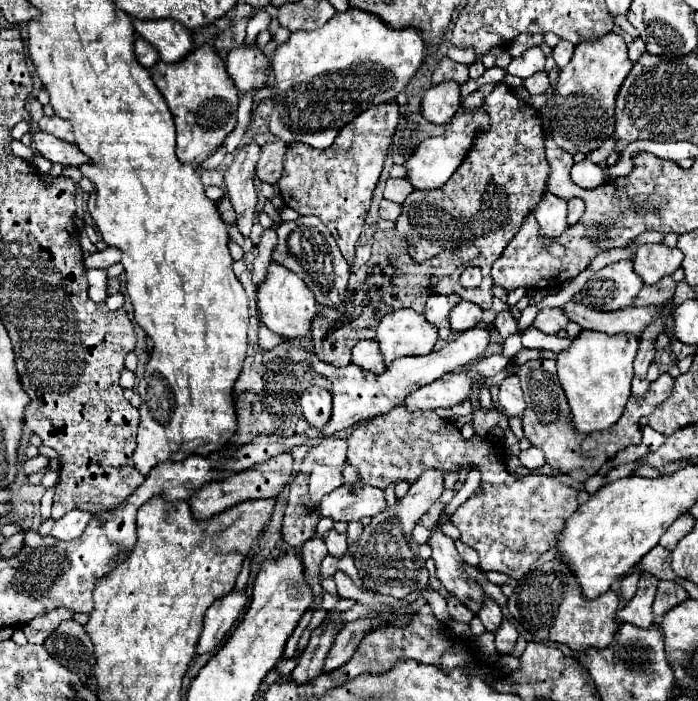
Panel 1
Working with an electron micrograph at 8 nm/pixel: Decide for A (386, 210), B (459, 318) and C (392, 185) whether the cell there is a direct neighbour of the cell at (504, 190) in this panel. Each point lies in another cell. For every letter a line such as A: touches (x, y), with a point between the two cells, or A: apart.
A: touches (400, 212)
B: touches (473, 303)
C: touches (407, 196)

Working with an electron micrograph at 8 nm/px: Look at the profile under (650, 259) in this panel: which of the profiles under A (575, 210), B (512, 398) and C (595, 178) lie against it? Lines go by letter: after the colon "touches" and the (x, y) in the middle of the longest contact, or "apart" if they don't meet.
A: apart
B: apart
C: apart

